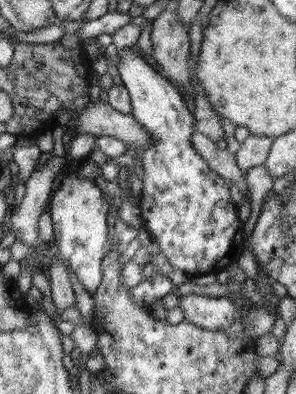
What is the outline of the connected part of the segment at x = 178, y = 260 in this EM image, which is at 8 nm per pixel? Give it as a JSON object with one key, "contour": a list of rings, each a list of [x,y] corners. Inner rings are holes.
{"contour":[[[137,44],[131,47],[124,47],[123,49],[118,50],[116,58],[119,57],[119,59],[114,61],[117,63],[119,75],[123,79],[123,87],[127,89],[128,95],[130,96],[132,116],[150,133],[150,136],[152,137],[150,147],[139,157],[139,161],[145,171],[142,180],[143,189],[141,193],[141,200],[138,204],[138,208],[141,210],[140,218],[142,224],[145,229],[147,229],[147,233],[150,233],[154,242],[159,246],[160,252],[167,257],[169,263],[175,270],[179,269],[179,271],[184,271],[184,273],[189,277],[196,277],[211,273],[218,274],[226,270],[228,265],[231,265],[231,263],[238,261],[239,257],[241,257],[241,253],[245,251],[246,232],[243,230],[244,218],[239,216],[239,206],[234,204],[233,200],[231,200],[229,186],[226,181],[220,175],[217,175],[217,172],[209,169],[209,167],[207,167],[207,162],[198,154],[198,151],[193,149],[193,146],[191,145],[191,134],[195,131],[193,121],[195,122],[196,118],[187,108],[184,98],[180,95],[177,89],[175,89],[175,86],[172,85],[172,83],[169,83],[165,77],[162,77],[157,70],[153,69],[152,66],[143,60],[140,52],[141,50]]]}

